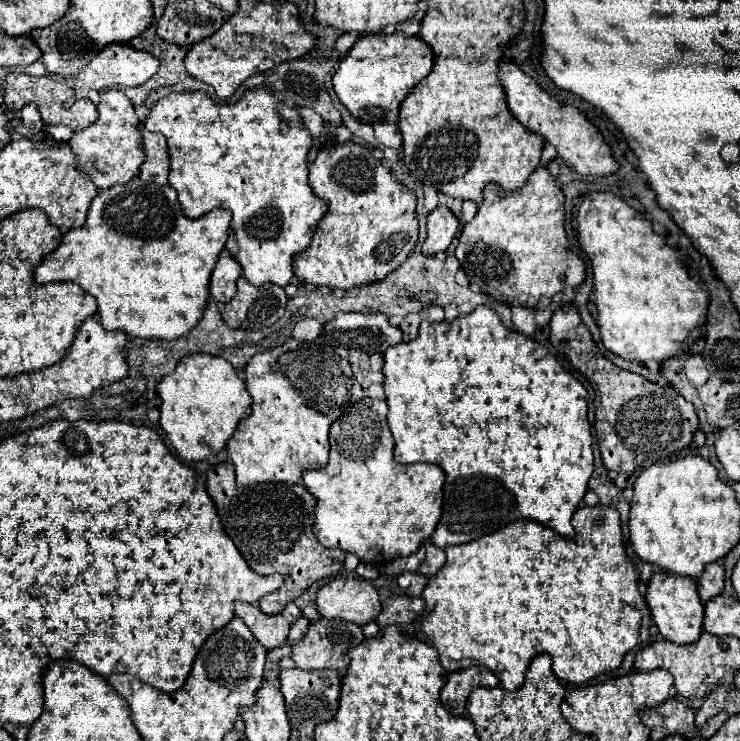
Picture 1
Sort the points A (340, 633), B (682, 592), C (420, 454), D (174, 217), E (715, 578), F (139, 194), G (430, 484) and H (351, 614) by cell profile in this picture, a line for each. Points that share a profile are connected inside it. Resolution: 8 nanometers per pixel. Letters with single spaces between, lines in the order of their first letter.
A
B
C
D F
E
G
H

